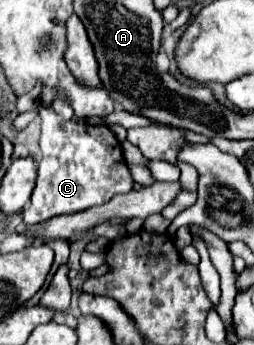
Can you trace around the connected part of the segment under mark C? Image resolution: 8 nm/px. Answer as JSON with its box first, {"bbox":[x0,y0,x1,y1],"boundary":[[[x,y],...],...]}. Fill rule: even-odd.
{"bbox":[22,102,134,226],"boundary":[[[42,102],[40,106],[40,118],[42,118],[42,136],[40,136],[40,150],[42,156],[38,160],[38,178],[36,188],[30,198],[28,208],[22,212],[22,222],[26,226],[40,224],[52,216],[60,214],[74,214],[78,210],[88,210],[92,206],[100,206],[108,202],[116,194],[126,194],[134,190],[134,178],[124,162],[122,146],[116,140],[114,132],[108,126],[92,126],[86,122],[64,122],[60,116],[54,114],[54,110]]]}

